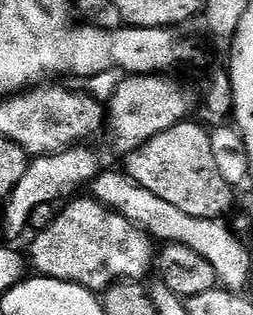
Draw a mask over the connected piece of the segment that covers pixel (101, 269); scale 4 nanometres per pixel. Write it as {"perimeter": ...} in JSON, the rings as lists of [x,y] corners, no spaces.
{"perimeter":[[[80,198],[65,202],[56,220],[31,236],[31,270],[33,267],[37,276],[46,279],[77,283],[93,293],[103,293],[121,280],[143,280],[143,275],[154,267],[152,236],[96,199]]]}

